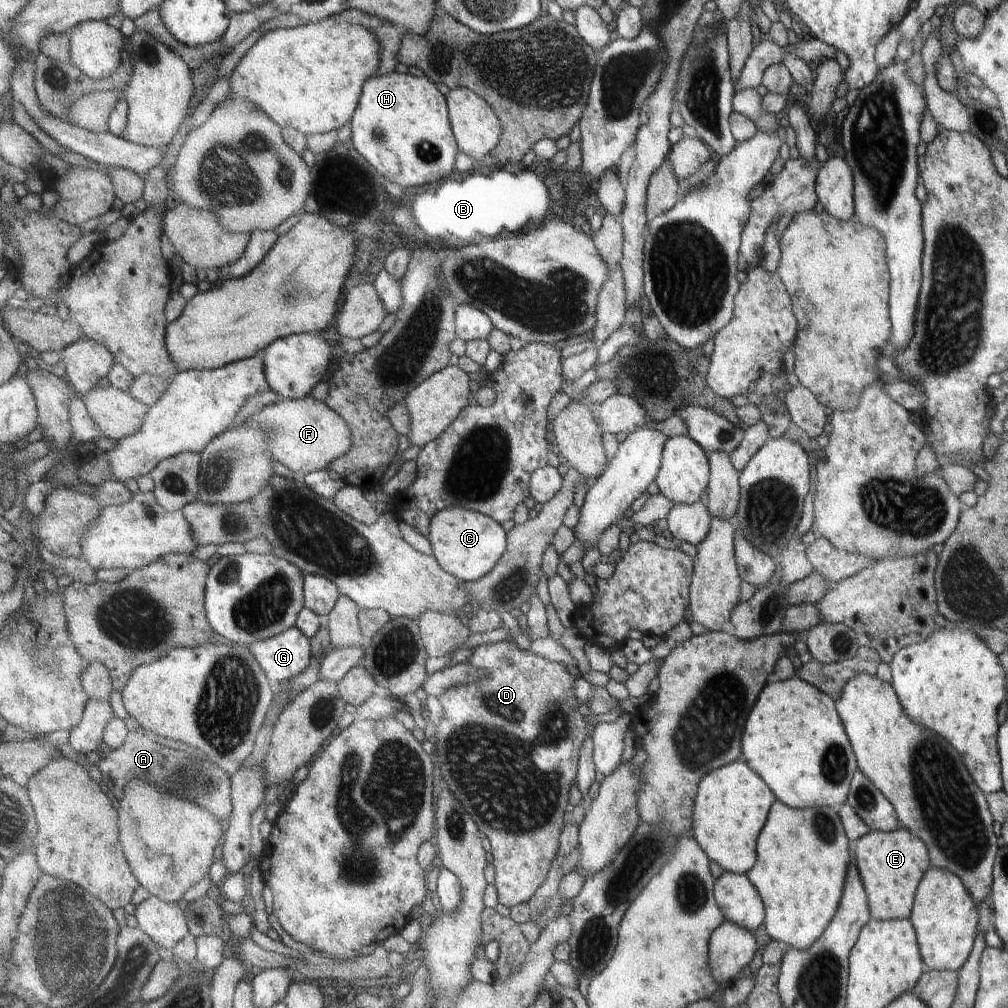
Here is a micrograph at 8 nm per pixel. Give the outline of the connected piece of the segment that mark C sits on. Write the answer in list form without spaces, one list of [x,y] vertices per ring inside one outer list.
[[[458,506],[447,508],[434,516],[429,540],[444,570],[466,582],[478,582],[488,576],[509,549],[509,534],[501,522],[487,514]]]

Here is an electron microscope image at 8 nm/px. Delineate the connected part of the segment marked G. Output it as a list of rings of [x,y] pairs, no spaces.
[[[306,607],[301,612],[301,617],[298,619],[296,627],[268,640],[255,642],[249,647],[252,649],[252,654],[258,657],[258,662],[262,664],[262,668],[266,670],[268,678],[282,684],[304,674],[310,668],[314,657],[313,638],[320,630],[322,630],[320,616]]]

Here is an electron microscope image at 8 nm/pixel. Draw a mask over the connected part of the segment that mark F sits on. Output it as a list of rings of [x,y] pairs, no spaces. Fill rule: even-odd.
[[[314,397],[280,398],[277,403],[249,419],[252,419],[252,424],[272,426],[272,430],[276,432],[270,446],[272,454],[294,473],[307,475],[321,470],[329,471],[334,462],[350,454],[350,450],[354,448],[354,430],[350,428],[350,424],[337,410],[330,408],[326,401]]]

